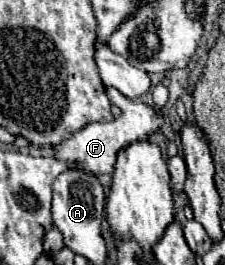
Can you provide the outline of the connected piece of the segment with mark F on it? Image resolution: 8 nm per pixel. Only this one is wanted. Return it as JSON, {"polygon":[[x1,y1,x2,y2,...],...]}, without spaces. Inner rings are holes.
{"polygon":[[110,87,106,89,106,93,111,104,120,108,120,118,108,122,108,124,88,124,86,128,82,128,80,132,76,132,74,136,70,136,66,142,62,142,60,146,56,146,56,158,60,160,70,160,70,162,78,162,82,170,92,172,96,176,100,174,112,174,114,172,114,162,120,150,124,150,126,146,146,140,148,136,152,136,154,132,158,132,164,124,164,116,162,110,146,106,142,102,130,100,121,94,117,89]]}

